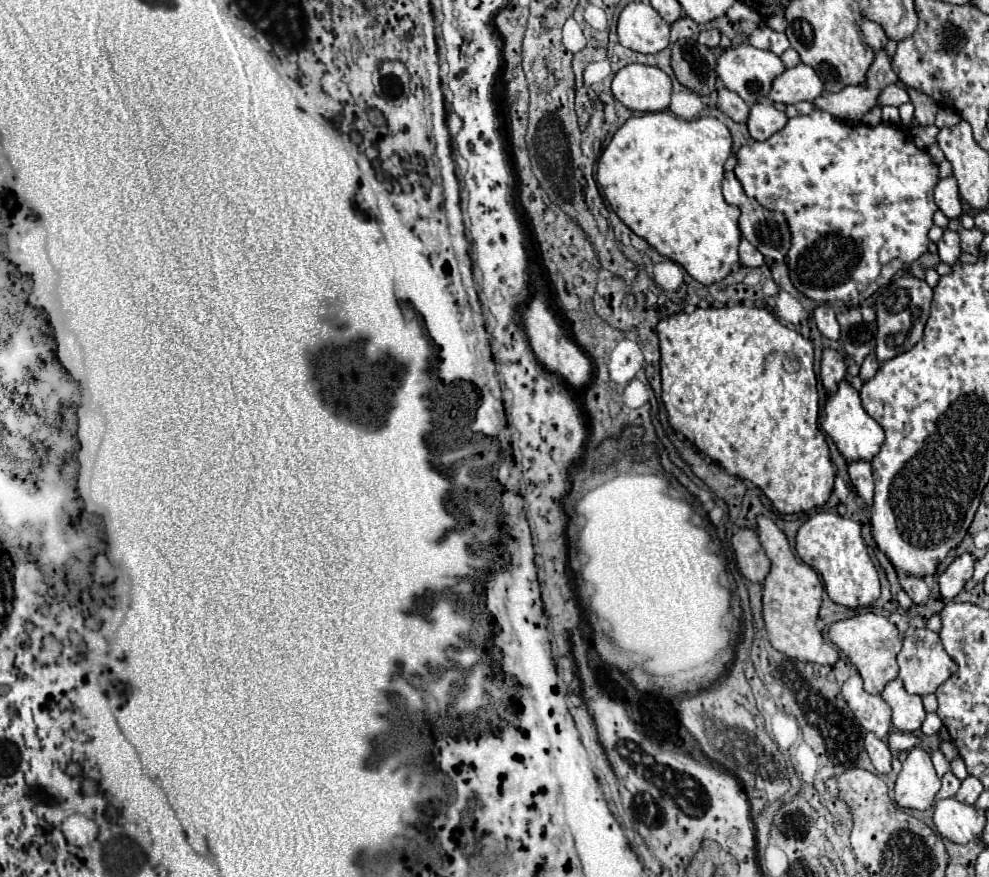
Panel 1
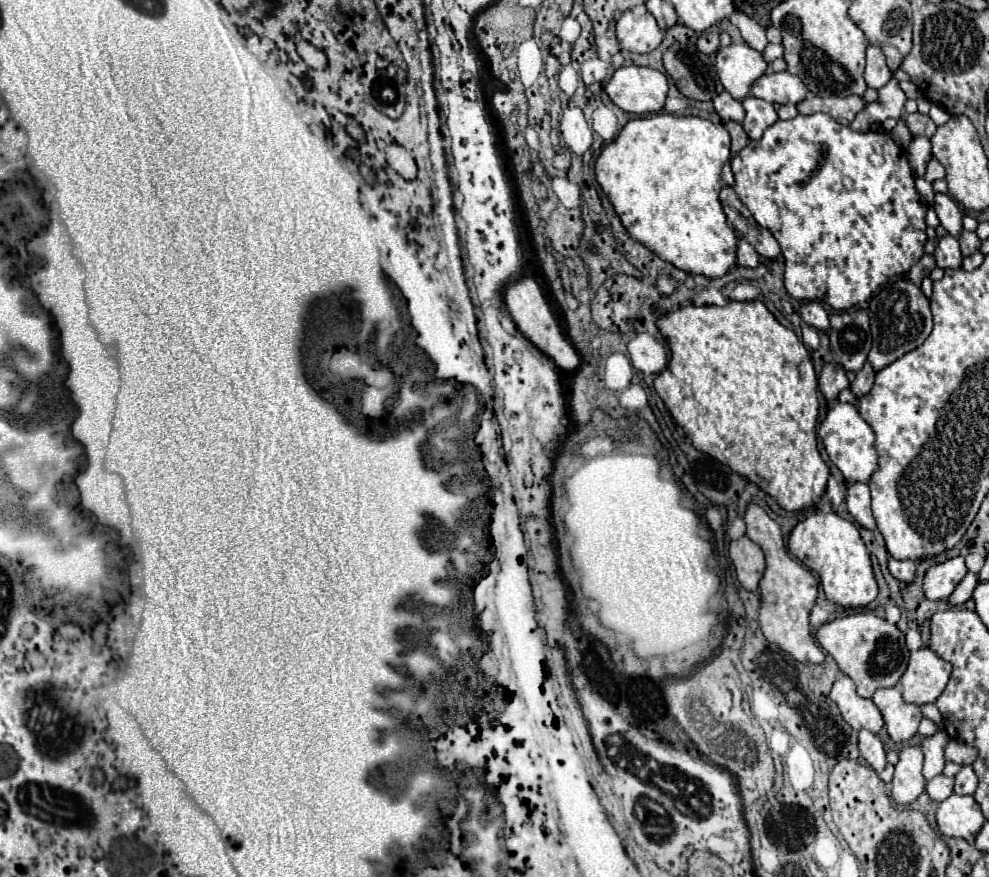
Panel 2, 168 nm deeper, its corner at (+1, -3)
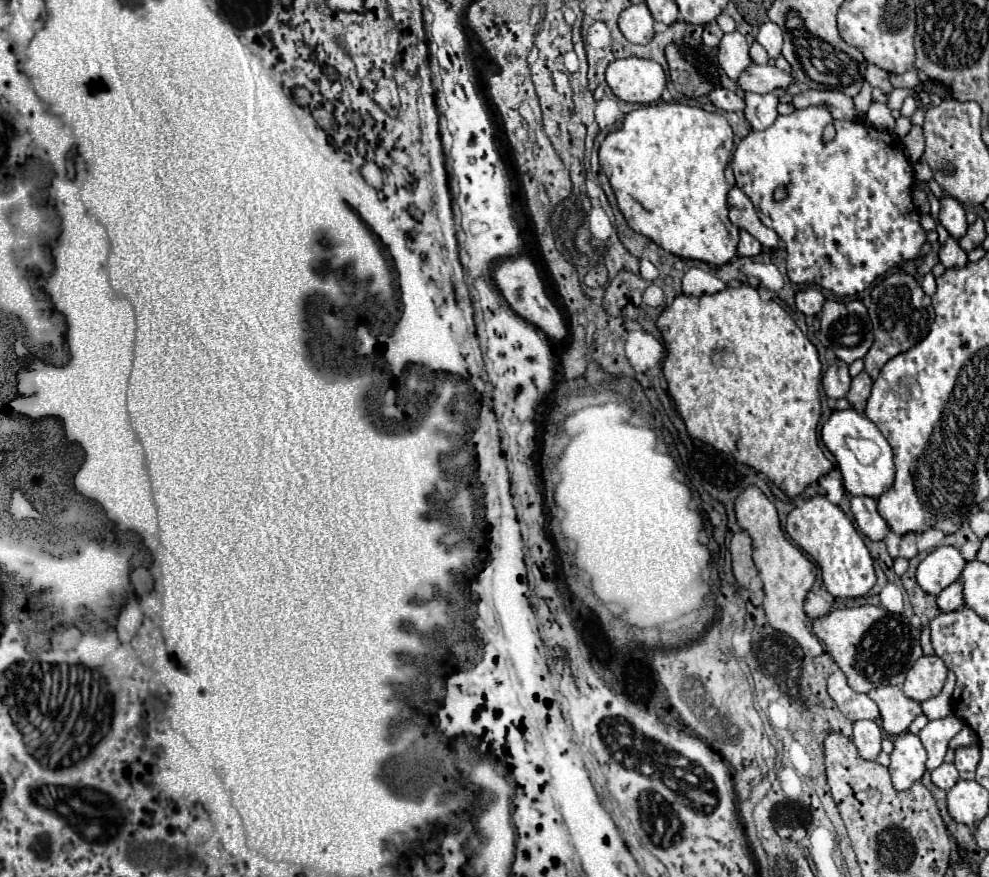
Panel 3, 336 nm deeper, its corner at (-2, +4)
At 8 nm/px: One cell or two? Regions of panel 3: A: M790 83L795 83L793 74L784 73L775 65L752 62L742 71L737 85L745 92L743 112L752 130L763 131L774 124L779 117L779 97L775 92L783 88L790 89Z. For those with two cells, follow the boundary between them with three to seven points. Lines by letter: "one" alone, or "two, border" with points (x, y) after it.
A: two, border (745, 92), (760, 93), (774, 92)

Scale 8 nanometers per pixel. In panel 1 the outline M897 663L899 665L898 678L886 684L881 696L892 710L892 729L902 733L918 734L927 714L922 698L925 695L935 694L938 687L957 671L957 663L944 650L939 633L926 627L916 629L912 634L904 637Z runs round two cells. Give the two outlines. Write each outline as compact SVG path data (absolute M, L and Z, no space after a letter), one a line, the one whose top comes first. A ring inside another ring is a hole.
M926 627L916 629L912 634L904 637L897 663L899 665L898 678L901 679L907 693L920 695L920 697L935 694L938 687L957 671L957 663L944 650L939 633Z
M900 678L893 679L886 684L881 696L892 710L892 729L908 734L920 733L927 714L923 707L923 697L907 693Z

